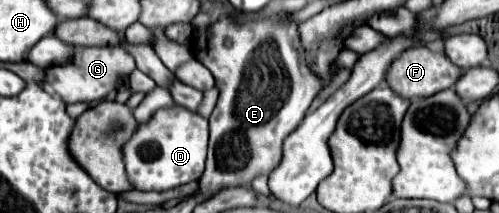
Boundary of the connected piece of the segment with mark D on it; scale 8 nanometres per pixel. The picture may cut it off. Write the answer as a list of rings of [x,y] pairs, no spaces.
[[[172,105],[158,109],[150,121],[138,123],[136,135],[124,143],[124,163],[128,181],[138,191],[168,191],[190,181],[198,181],[204,173],[208,147],[208,121],[190,109]]]

